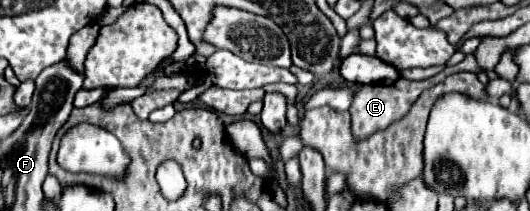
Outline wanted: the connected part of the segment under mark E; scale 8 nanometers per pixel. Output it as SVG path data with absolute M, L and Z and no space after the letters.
M474 53L466 55L466 59L460 61L458 65L446 67L442 73L438 73L438 75L434 75L434 77L430 77L430 79L424 79L424 81L398 79L392 87L388 87L388 85L362 85L362 87L356 91L356 97L354 97L354 103L352 103L352 123L354 123L352 127L354 127L354 135L356 135L358 139L362 139L362 137L372 135L374 131L386 129L390 123L402 119L402 117L408 113L410 105L420 97L420 93L422 93L424 89L430 89L430 87L434 87L436 83L444 81L448 75L460 73L460 71L470 71L470 73L480 73L480 71L482 71L482 67L478 65Z

